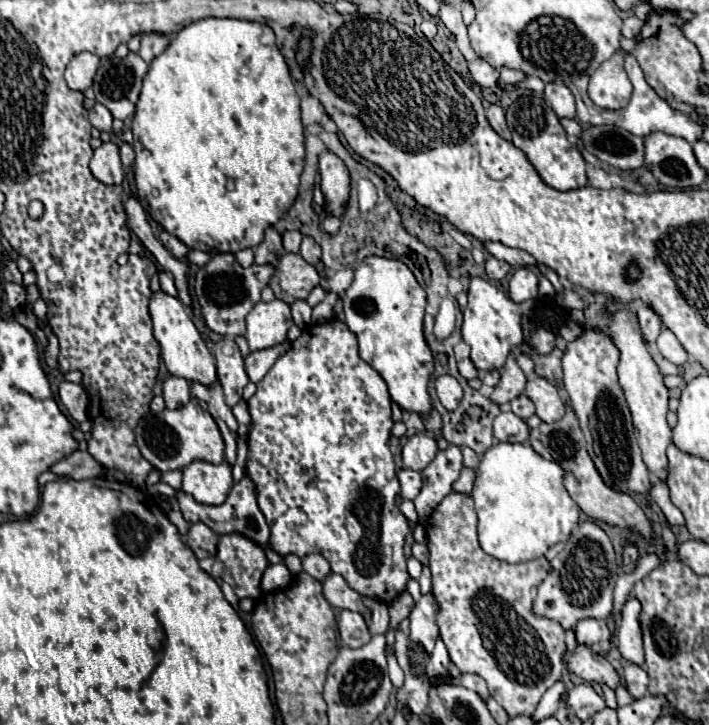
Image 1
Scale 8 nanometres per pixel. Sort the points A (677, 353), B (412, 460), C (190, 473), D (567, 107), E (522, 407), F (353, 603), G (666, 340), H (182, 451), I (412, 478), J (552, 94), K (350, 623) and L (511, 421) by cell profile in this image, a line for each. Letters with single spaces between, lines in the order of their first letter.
A G
B
C
D J
E
F
H
I
K
L

